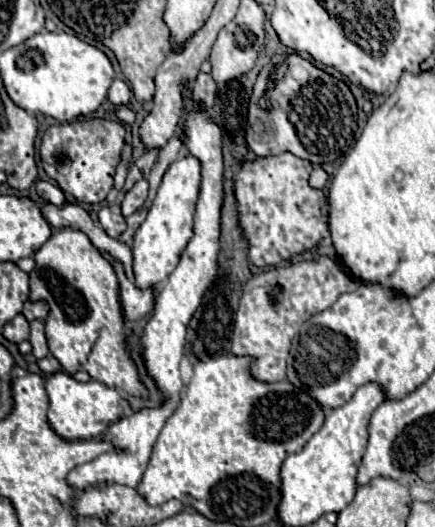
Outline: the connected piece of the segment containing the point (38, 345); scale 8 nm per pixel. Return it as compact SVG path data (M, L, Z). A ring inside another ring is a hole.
M31 321L31 337L29 337L29 343L33 347L33 355L37 359L43 359L49 355L49 349L47 349L47 341L45 341L45 331L43 331L43 321Z

